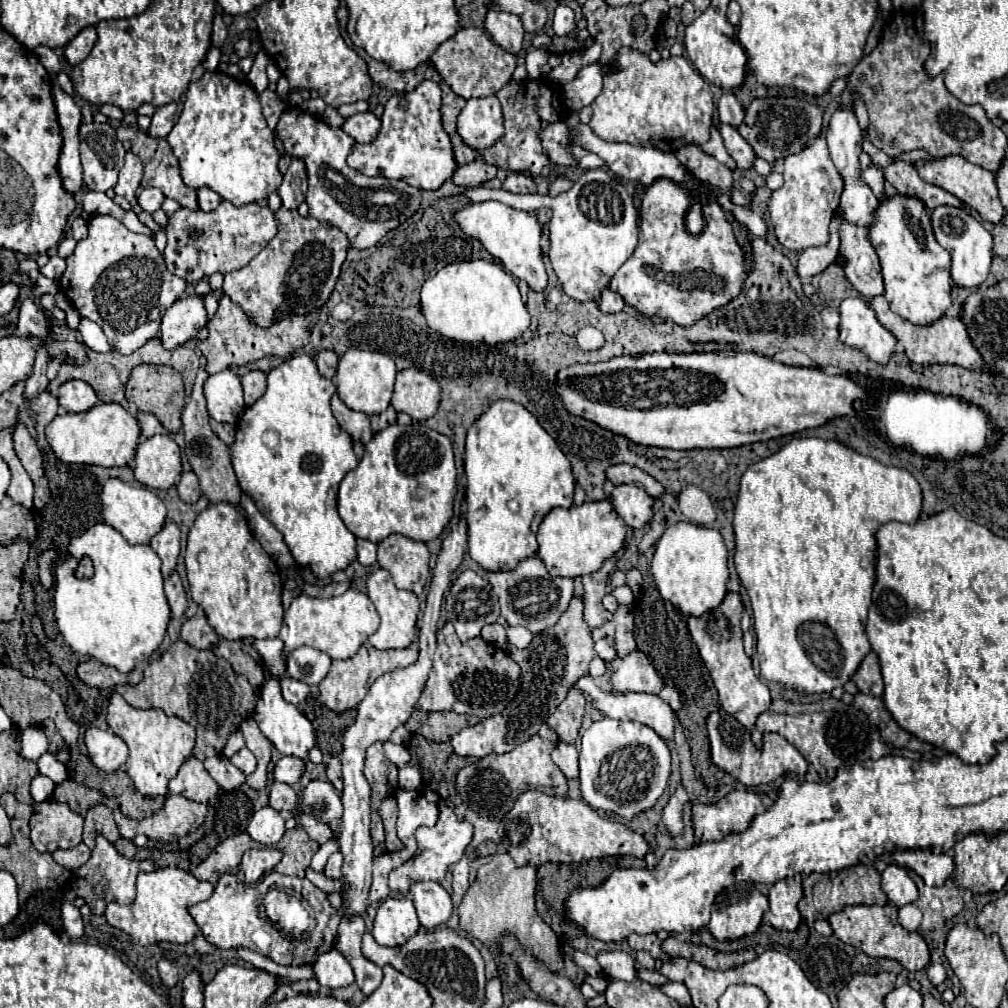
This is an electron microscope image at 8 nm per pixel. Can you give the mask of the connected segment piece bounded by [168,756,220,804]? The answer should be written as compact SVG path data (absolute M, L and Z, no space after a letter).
M194 756L182 764L176 778L170 780L168 788L170 788L170 794L182 794L182 796L186 796L194 802L202 802L202 804L206 804L220 792L220 786L208 774L204 764Z

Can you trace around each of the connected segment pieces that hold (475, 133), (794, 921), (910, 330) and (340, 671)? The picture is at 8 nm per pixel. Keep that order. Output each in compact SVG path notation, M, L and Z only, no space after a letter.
M470 98L458 116L458 134L474 150L492 146L504 134L498 98Z
M790 876L772 884L768 900L770 910L764 914L764 920L778 930L796 930L800 924L798 902L802 898L802 876Z
M874 296L874 300L870 300L870 308L876 312L880 324L884 328L888 328L898 342L902 342L906 356L920 366L928 366L928 364L958 364L962 368L968 370L980 370L986 368L982 356L976 352L976 348L972 346L972 340L966 334L966 328L962 324L960 318L940 318L938 322L930 324L930 326L916 326L904 318L900 318L898 314L894 314L886 302L884 296Z
M362 646L350 660L334 660L328 676L318 684L320 702L334 712L356 708L370 690L370 654Z

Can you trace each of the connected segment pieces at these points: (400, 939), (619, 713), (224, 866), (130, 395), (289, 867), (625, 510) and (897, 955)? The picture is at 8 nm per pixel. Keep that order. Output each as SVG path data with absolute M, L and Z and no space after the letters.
M408 896L386 898L374 920L374 940L382 946L402 946L420 928L416 908Z
M582 676L576 686L592 696L592 702L600 714L616 720L636 720L646 724L664 740L674 736L674 712L658 696L646 692L604 692L592 682L590 676Z
M238 834L238 836L226 838L222 844L218 844L210 852L210 856L204 862L200 862L194 868L194 872L192 872L194 878L216 884L222 874L226 874L226 872L236 874L240 870L242 854L248 848L252 848L252 838L248 834Z
M140 364L132 370L132 376L126 384L126 398L128 402L136 404L140 412L154 414L168 432L178 432L182 428L180 414L184 410L184 384L182 374L170 366L156 366L156 364Z
M296 826L296 828L284 832L282 842L278 842L276 848L284 850L284 858L282 858L282 862L278 864L276 870L280 874L304 878L306 868L310 866L310 860L312 860L314 852L318 850L318 842L314 842L304 832L302 826Z
M628 484L614 486L608 500L630 528L642 528L654 516L652 512L654 500L646 494L646 490L638 486L628 486Z
M892 902L886 906L848 906L842 912L832 914L828 922L842 942L862 950L866 956L896 960L908 972L922 970L930 962L930 952L924 938L918 932L908 932L900 926L898 908Z

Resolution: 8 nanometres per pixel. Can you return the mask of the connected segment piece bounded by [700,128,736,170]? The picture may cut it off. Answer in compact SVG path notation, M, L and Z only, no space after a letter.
M712 128L712 138L710 138L710 142L702 144L702 146L700 146L700 150L704 150L704 152L712 154L720 164L728 166L730 170L736 170L736 162L734 162L734 158L726 152L724 142L722 142L722 138L720 138L720 132L718 132L716 128Z

